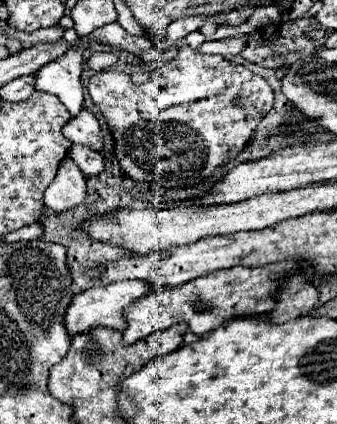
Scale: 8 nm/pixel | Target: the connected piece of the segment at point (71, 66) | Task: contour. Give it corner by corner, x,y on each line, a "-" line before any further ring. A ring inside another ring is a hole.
79,37
65,55
61,55
53,63
47,63
45,67
39,67
33,73
35,89
57,95
71,115
77,115
77,111
81,111
83,107
81,71
89,45
93,45
93,39

